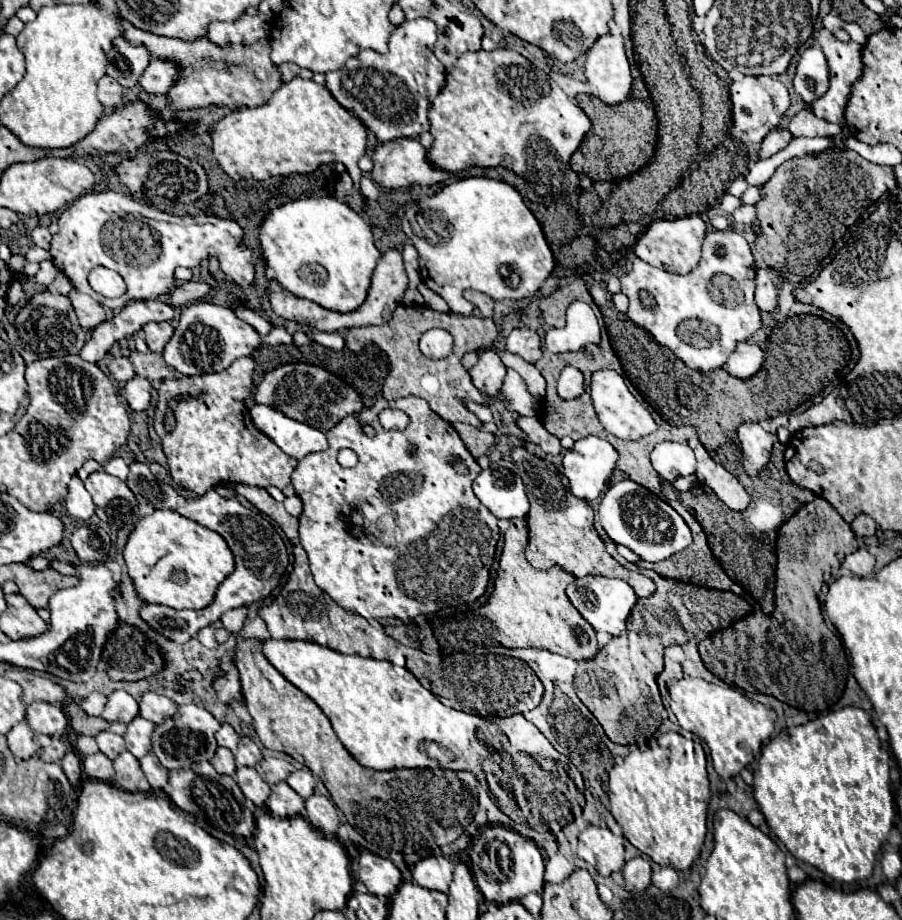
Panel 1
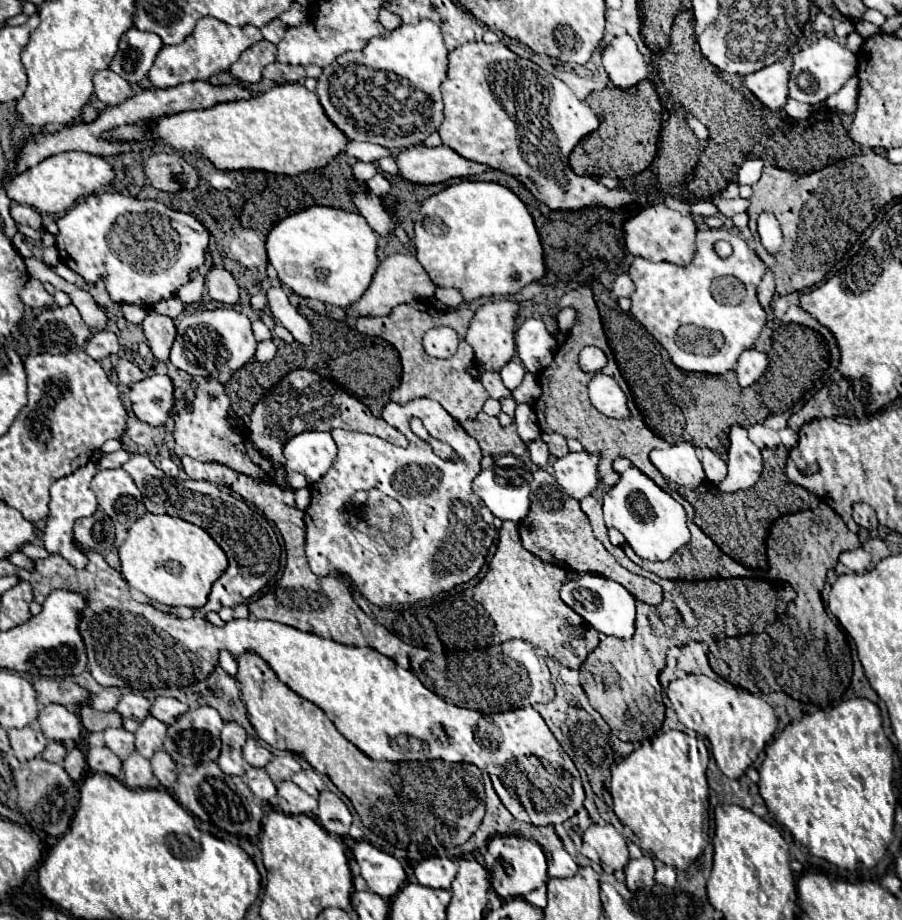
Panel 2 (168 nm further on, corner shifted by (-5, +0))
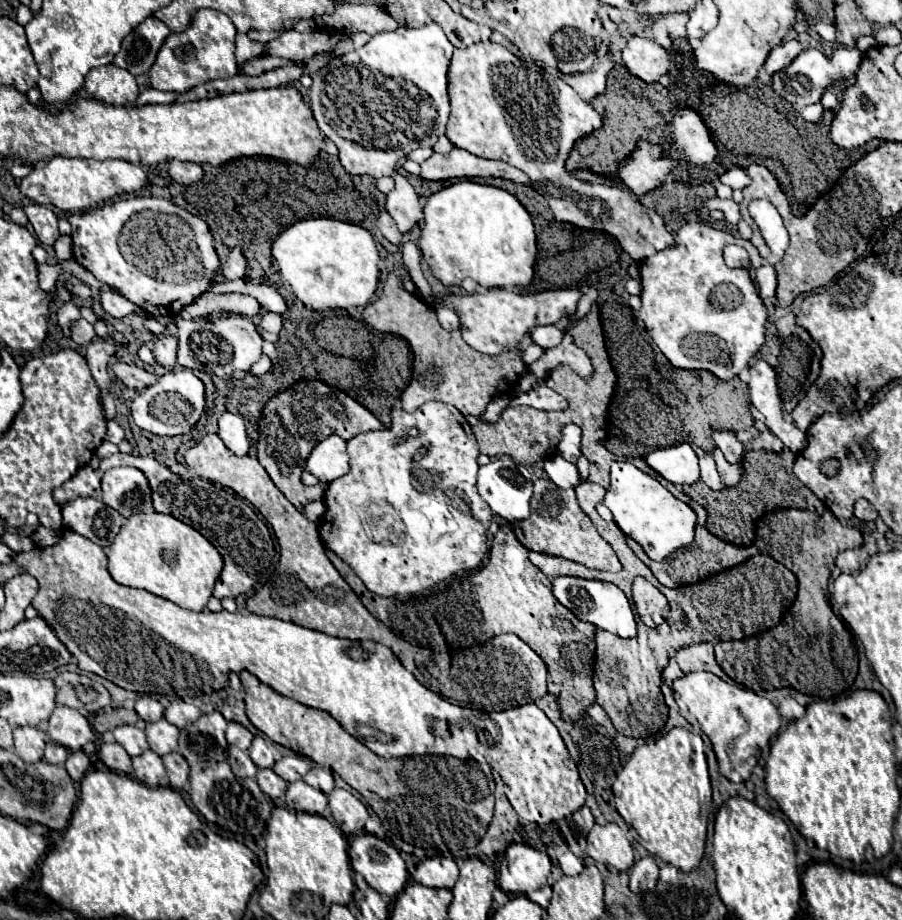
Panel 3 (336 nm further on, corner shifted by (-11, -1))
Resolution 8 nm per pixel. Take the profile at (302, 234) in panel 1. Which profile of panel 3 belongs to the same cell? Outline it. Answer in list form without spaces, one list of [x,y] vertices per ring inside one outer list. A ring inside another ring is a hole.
[[[305,219],[283,231],[273,243],[273,259],[293,295],[311,311],[365,307],[377,289],[379,251],[371,233],[337,219]]]

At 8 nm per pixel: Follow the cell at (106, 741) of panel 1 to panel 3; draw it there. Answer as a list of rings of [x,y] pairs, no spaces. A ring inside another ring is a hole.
[[[121,725],[113,731],[113,735],[115,735],[115,741],[121,743],[131,757],[141,755],[143,751],[149,749],[147,739],[145,739],[145,731],[137,729],[135,725]]]

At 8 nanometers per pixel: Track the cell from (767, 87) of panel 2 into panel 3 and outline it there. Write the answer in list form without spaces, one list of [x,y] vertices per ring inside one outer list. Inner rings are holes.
[[[797,39],[783,41],[781,45],[773,47],[767,61],[765,61],[767,73],[773,75],[775,71],[781,71],[783,67],[787,67],[787,63],[791,63],[791,59],[795,59],[795,55],[799,55],[799,51],[803,51],[803,47],[801,47],[801,43]]]

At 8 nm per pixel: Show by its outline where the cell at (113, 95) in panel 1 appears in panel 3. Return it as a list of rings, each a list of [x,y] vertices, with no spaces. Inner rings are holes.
[[[113,63],[91,69],[83,87],[91,97],[111,105],[131,105],[139,95],[135,77]]]

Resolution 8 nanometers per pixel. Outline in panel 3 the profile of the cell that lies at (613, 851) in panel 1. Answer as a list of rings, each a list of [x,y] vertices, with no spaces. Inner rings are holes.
[[[615,823],[593,825],[593,829],[587,835],[587,855],[593,857],[599,863],[605,863],[609,869],[617,869],[617,871],[629,871],[631,865],[633,865],[633,849],[631,849],[631,843],[627,841],[627,837],[621,831],[621,827],[615,825]]]

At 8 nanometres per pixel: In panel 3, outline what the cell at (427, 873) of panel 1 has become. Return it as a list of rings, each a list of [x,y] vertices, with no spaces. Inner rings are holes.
[[[431,857],[417,865],[413,879],[425,887],[451,889],[459,877],[459,869],[451,857]]]

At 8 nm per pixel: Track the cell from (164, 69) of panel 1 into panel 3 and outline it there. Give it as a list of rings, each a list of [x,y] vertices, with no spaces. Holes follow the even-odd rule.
[[[199,9],[193,15],[187,31],[171,33],[165,39],[153,67],[149,69],[151,87],[159,91],[185,93],[201,83],[237,75],[239,67],[235,61],[235,35],[237,29],[227,15],[213,9]]]

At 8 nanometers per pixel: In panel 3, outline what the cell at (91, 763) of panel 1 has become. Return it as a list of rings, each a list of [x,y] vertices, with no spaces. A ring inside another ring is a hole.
[[[103,743],[101,749],[99,749],[99,757],[113,771],[121,771],[121,773],[127,773],[127,775],[133,771],[131,757],[119,743],[109,743],[109,745]]]

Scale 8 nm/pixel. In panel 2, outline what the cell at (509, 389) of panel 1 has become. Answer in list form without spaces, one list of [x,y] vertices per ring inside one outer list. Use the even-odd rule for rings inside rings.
[[[509,362],[501,372],[501,380],[503,384],[509,388],[509,390],[515,390],[521,382],[523,382],[523,376],[525,376],[525,368],[517,362]]]

